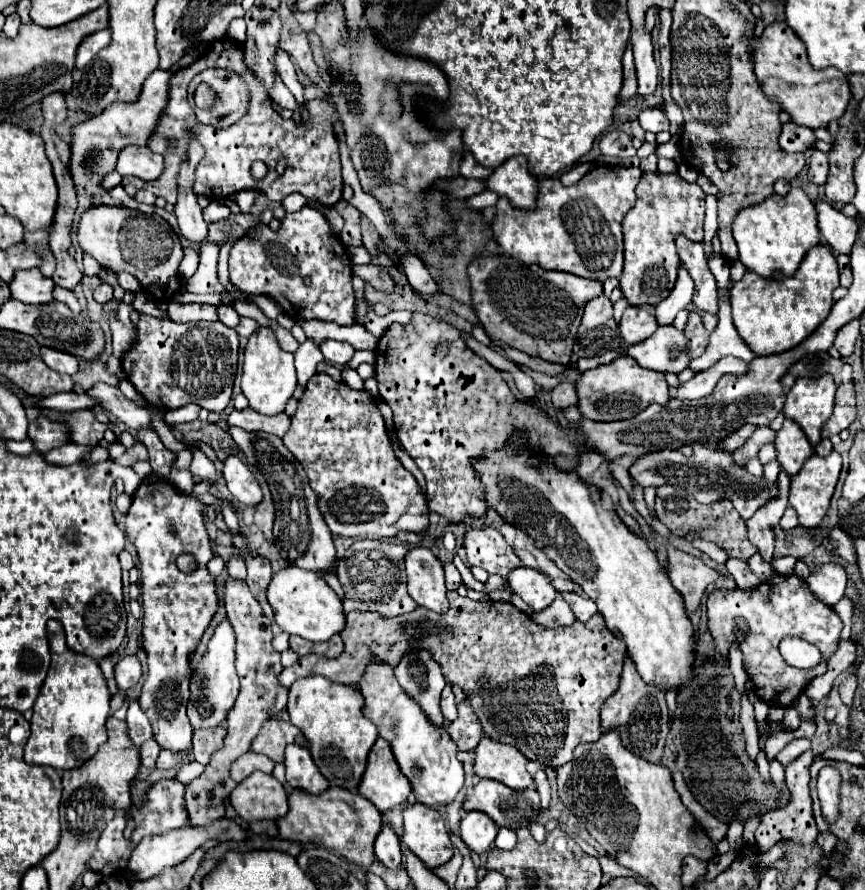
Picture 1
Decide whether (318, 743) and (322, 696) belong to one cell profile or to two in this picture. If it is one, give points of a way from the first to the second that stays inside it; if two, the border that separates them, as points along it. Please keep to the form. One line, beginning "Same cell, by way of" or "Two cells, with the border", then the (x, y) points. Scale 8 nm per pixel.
Same cell, by way of (319, 720)

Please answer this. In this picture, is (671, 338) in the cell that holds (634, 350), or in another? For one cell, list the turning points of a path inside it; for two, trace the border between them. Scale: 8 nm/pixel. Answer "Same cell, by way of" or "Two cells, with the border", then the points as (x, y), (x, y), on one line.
Same cell, by way of (649, 358)

